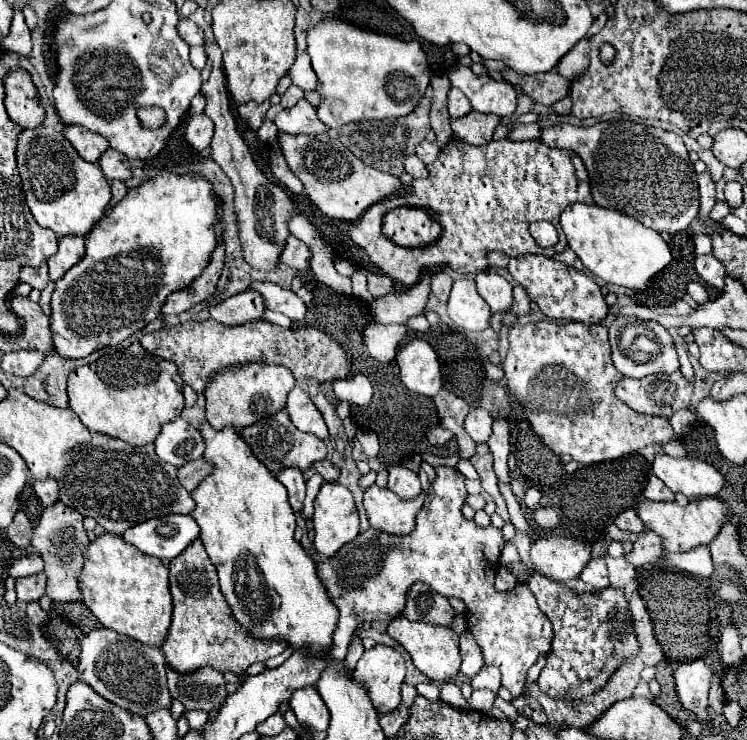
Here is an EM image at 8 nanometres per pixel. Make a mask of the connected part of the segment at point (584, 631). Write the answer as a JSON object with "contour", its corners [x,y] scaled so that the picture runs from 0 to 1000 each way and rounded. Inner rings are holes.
{"contour":[[[714,776],[708,797],[719,808],[724,827],[740,843],[740,868],[732,897],[719,919],[727,938],[735,943],[764,943],[775,946],[805,932],[815,914],[829,903],[845,884],[853,884],[855,870],[845,846],[845,827],[834,800],[813,795],[797,803],[772,805],[759,792],[746,789],[724,776]]]}

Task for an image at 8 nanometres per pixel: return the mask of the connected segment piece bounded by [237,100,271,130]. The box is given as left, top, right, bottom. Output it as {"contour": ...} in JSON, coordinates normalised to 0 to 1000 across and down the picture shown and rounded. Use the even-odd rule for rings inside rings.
{"contour":[[[360,135],[349,138],[349,141],[344,141],[344,138],[328,138],[328,141],[320,141],[317,149],[320,149],[320,157],[333,168],[333,173],[344,176],[349,170],[352,157],[360,149],[360,143],[363,143]]]}

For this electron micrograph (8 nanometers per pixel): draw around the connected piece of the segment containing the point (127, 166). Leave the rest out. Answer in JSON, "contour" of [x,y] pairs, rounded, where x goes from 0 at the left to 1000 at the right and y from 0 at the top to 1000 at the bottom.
{"contour":[[[143,203],[133,214],[133,227],[138,230],[143,243],[173,243],[175,241],[175,219],[170,211],[159,208],[157,203]]]}

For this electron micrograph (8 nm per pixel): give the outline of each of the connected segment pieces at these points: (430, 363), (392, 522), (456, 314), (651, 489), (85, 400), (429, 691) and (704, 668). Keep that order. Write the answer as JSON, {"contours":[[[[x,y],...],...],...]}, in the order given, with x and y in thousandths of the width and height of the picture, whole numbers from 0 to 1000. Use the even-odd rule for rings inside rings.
{"contours":[[[[550,459],[531,476],[537,516],[556,532],[580,538],[590,527],[590,495],[569,459]]],[[[505,654],[489,662],[489,689],[499,714],[521,719],[521,722],[550,722],[556,714],[556,697],[561,695],[569,678],[569,665],[561,673],[534,673],[529,665],[518,659],[507,659]]],[[[631,376],[609,378],[598,405],[598,424],[612,441],[622,446],[649,446],[657,427],[652,408],[641,403],[641,395],[636,392],[636,381]]],[[[877,643],[869,646],[869,654],[861,668],[866,676],[874,676],[874,678],[898,678],[901,676],[901,665]]],[[[186,462],[175,465],[173,470],[154,476],[149,481],[138,481],[124,492],[106,495],[92,505],[90,516],[90,532],[92,532],[92,551],[106,562],[106,568],[135,586],[167,595],[175,603],[191,603],[210,592],[216,573],[234,568],[242,554],[248,551],[245,543],[245,514],[237,505],[237,495],[226,486],[218,486],[197,473]]],[[[580,922],[561,924],[561,927],[558,927],[558,935],[561,935],[564,941],[569,941],[572,946],[577,946],[577,949],[585,949],[585,946],[588,946],[588,927],[580,924]]],[[[925,892],[914,895],[904,905],[904,932],[909,949],[930,965],[936,976],[949,978],[952,965],[946,959],[946,938],[952,927],[952,900],[944,892]]]]}

